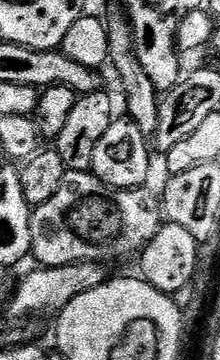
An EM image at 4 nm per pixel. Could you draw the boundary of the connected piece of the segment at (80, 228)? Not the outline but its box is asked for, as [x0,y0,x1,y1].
[30,170,162,267]

